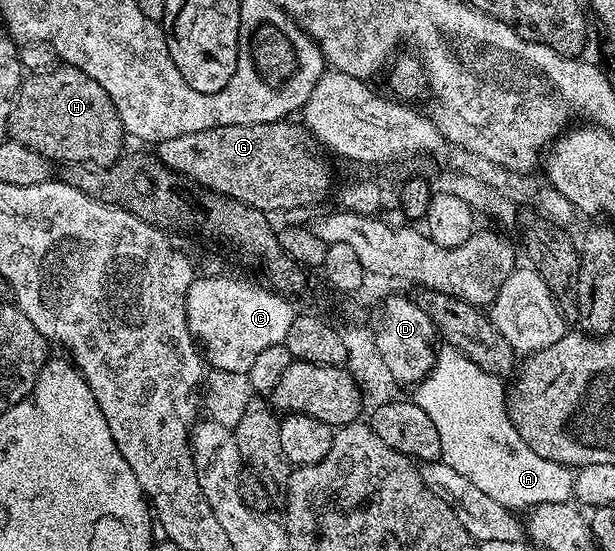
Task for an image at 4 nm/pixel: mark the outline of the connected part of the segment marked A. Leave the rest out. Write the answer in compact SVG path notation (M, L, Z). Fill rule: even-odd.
M443 345L438 348L431 371L415 384L413 392L413 402L425 409L425 413L429 413L429 421L437 425L437 433L441 437L442 462L453 465L457 473L469 477L473 485L481 488L481 493L512 509L530 509L546 503L565 503L572 498L575 490L572 468L539 457L525 443L507 412L507 387L502 378L479 368L457 348Z

